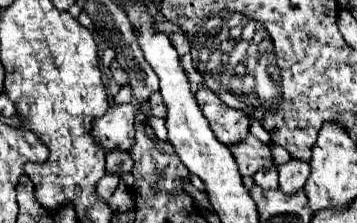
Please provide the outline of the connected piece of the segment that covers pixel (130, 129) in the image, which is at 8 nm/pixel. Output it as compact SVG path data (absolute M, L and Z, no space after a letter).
M110 104L106 114L96 118L92 136L104 146L106 152L112 152L116 148L128 152L128 148L132 148L136 110L138 108L134 104Z

